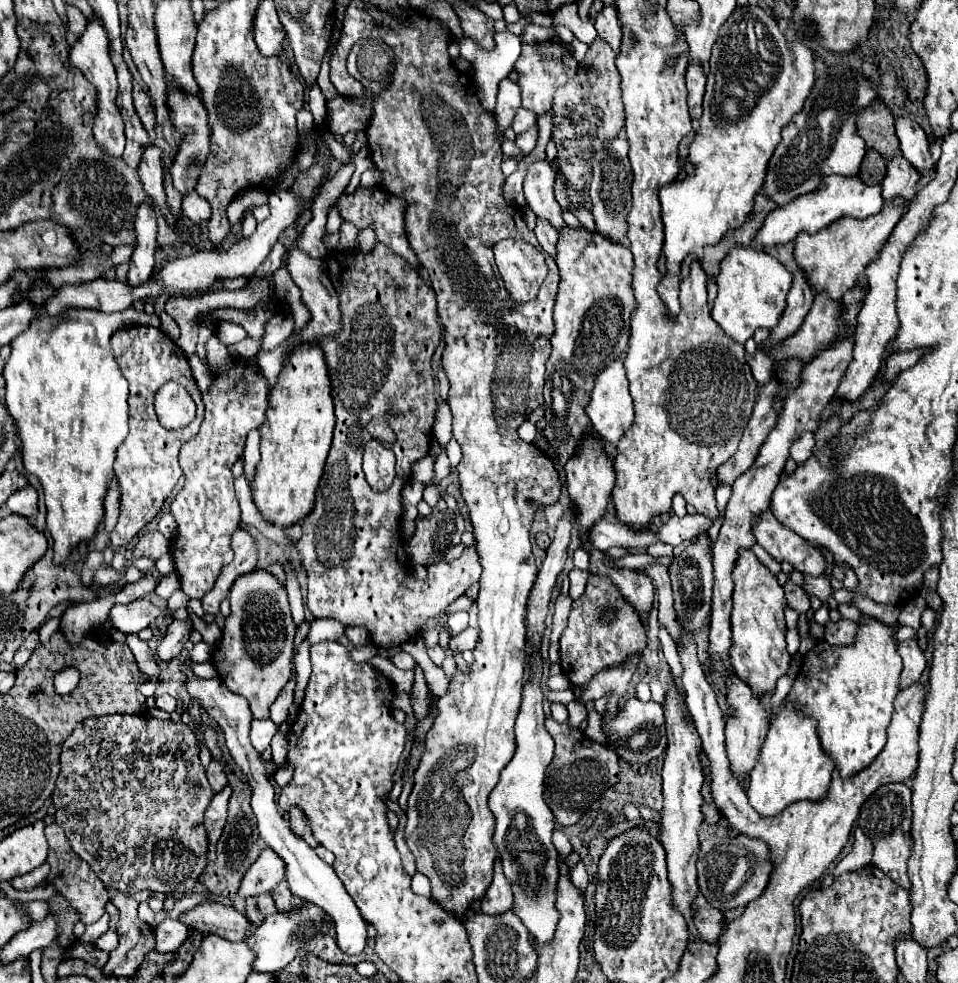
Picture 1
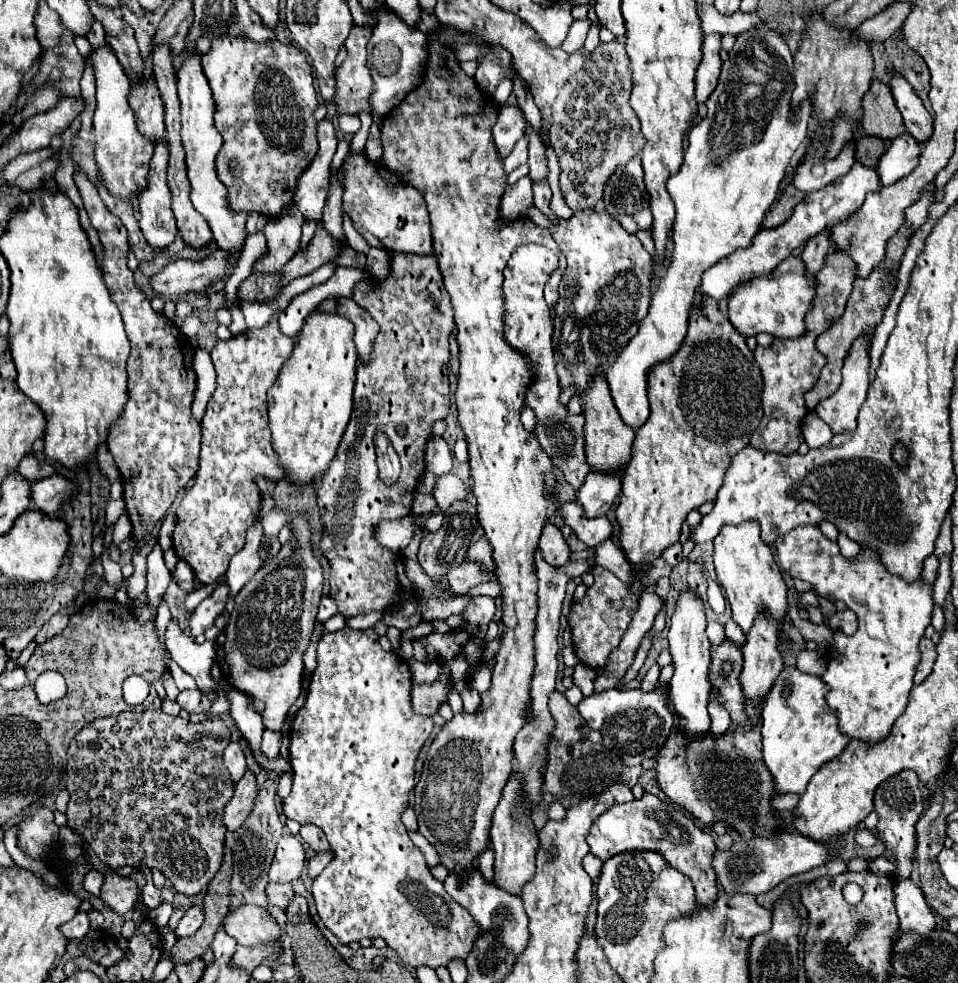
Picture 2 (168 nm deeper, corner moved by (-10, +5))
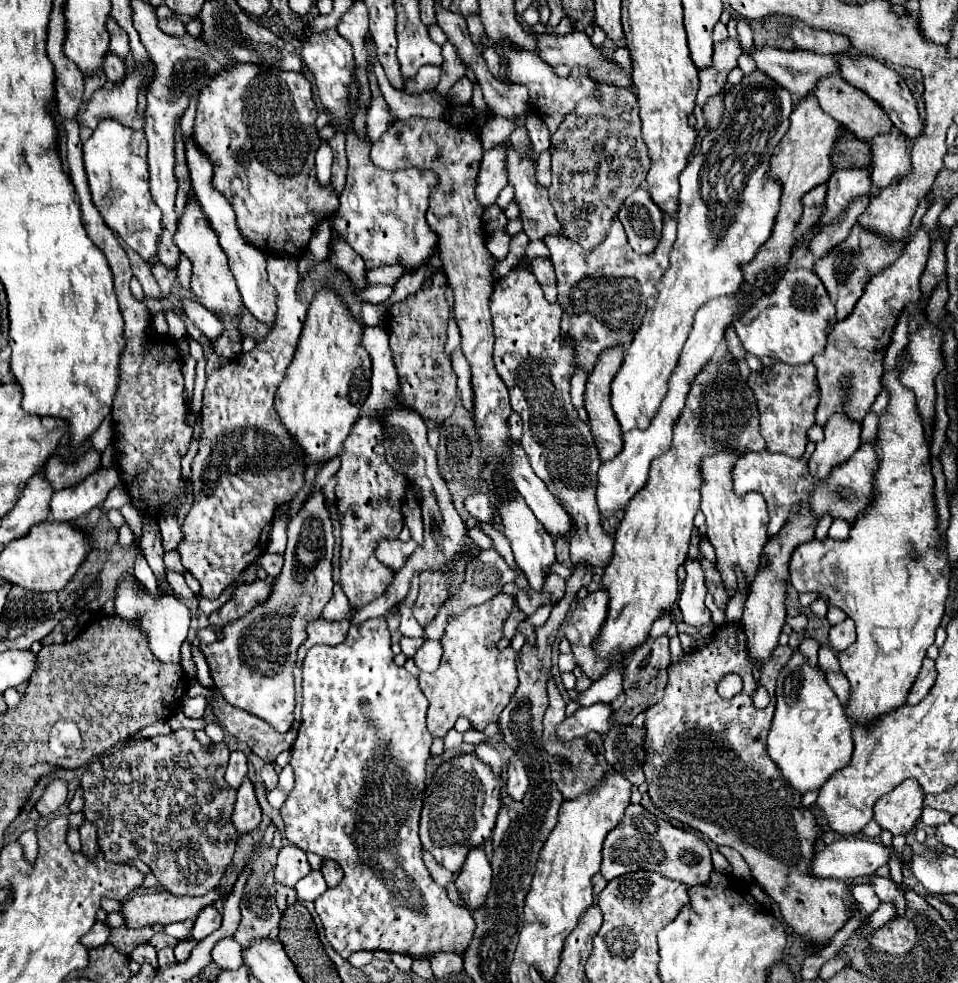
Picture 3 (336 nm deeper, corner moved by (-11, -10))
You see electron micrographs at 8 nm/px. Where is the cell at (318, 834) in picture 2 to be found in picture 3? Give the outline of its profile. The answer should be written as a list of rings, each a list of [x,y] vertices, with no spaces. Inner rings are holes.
[[[325,860],[321,872],[323,872],[323,876],[325,876],[327,886],[331,886],[331,888],[337,886],[337,884],[343,880],[343,870],[341,870],[341,866],[339,866],[337,862],[333,862],[333,860]]]

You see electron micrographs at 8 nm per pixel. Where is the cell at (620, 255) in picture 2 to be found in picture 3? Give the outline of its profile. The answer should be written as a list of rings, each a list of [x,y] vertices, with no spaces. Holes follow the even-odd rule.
[[[665,214],[657,252],[649,256],[639,256],[637,252],[633,252],[627,242],[625,230],[617,218],[607,232],[607,238],[591,252],[583,252],[579,244],[573,244],[573,240],[565,236],[545,238],[545,244],[551,250],[551,262],[557,276],[557,300],[563,306],[561,328],[565,334],[575,338],[573,350],[579,368],[591,372],[597,356],[611,346],[621,344],[629,348],[635,330],[641,326],[647,298],[655,296],[655,284],[669,268],[669,252],[675,234],[677,222]]]

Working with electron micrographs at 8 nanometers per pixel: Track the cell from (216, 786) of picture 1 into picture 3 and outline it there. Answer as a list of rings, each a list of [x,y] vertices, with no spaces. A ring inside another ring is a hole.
[[[235,750],[235,752],[231,752],[229,766],[227,766],[227,772],[225,772],[225,780],[233,788],[239,788],[239,784],[245,776],[247,776],[247,756],[241,750]]]

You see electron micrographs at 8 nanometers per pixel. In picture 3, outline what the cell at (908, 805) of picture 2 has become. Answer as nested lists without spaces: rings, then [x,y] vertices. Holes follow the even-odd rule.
[[[905,780],[875,804],[875,822],[893,836],[907,836],[921,816],[925,792],[917,780]]]

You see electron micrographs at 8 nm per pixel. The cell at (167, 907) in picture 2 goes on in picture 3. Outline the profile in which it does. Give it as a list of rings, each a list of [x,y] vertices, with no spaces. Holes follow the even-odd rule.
[[[161,932],[161,934],[155,934],[153,936],[153,940],[151,940],[151,944],[157,948],[157,950],[161,950],[161,948],[167,948],[167,946],[171,946],[171,948],[175,948],[177,944],[179,944],[179,940],[175,940],[173,936],[169,936],[169,934],[165,934],[165,932]]]

